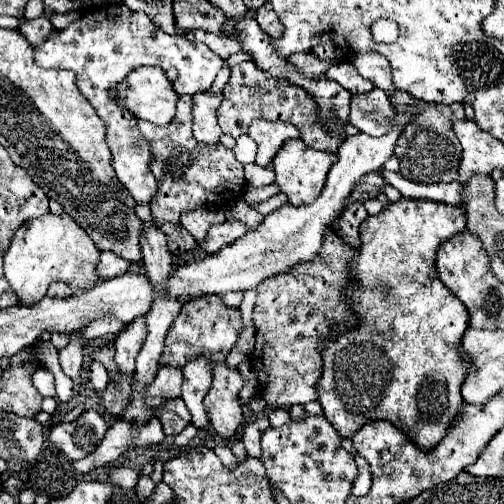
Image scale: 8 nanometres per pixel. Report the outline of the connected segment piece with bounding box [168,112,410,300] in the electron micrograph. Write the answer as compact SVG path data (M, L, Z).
M398 112L396 126L392 128L392 132L384 134L382 138L372 138L368 134L348 136L338 152L338 160L328 172L328 178L320 196L314 202L302 204L302 206L284 204L282 208L270 212L254 232L248 232L244 238L236 240L234 244L224 246L220 252L212 256L206 256L202 260L192 260L176 268L168 278L168 292L172 292L178 300L186 300L186 298L196 298L204 294L250 290L270 274L280 274L298 262L312 260L320 250L326 228L332 226L332 222L342 214L344 206L348 204L348 198L354 186L360 180L364 180L366 174L378 172L382 164L394 154L396 138L408 120L410 120L408 114Z

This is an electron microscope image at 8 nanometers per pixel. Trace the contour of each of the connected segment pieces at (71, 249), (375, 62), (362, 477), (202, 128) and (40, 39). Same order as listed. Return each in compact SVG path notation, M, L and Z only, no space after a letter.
M52 214L32 218L24 222L16 234L14 240L4 254L4 272L14 288L14 292L20 298L20 304L32 304L46 296L46 290L52 280L64 280L70 284L76 292L82 292L84 288L92 288L94 282L98 282L98 276L94 272L96 260L100 256L100 250L92 242L92 238L80 228L68 214Z
M358 52L358 54L352 54L350 60L356 66L356 70L360 72L360 76L370 80L374 88L380 88L386 94L394 90L392 76L388 72L388 60L384 60L384 56L376 56L376 52Z
M356 456L354 460L356 460L356 464L358 464L358 478L356 478L356 482L354 482L352 494L354 494L354 496L366 496L366 494L370 492L370 486L372 486L370 464L368 464L362 456Z
M208 90L194 96L194 138L200 144L218 144L222 130L216 120L216 110L222 96L212 96Z
M44 16L40 18L34 18L34 20L24 20L18 28L26 40L34 46L34 48L40 48L52 34L56 34L56 28L52 26L52 22Z

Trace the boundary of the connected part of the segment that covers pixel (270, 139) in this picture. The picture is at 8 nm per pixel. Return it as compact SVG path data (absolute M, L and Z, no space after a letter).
M254 120L250 124L248 132L254 142L258 144L258 154L256 154L256 164L258 166L268 166L276 152L284 146L286 140L300 138L300 132L294 124L290 122L268 122L268 120Z

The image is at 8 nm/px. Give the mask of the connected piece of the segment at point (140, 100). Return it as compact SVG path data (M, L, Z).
M136 68L132 74L132 88L116 88L114 102L140 120L154 124L168 124L176 110L178 94L162 68Z

